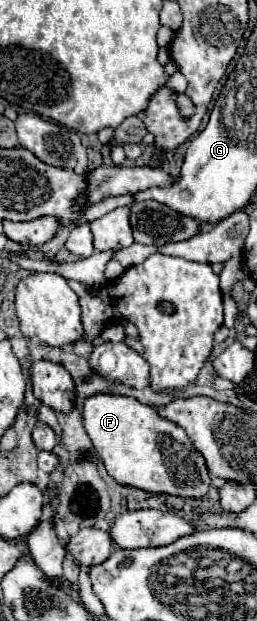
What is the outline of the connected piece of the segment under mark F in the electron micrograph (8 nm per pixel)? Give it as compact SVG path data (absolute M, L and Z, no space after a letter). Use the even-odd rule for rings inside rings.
M93 395L85 401L83 425L107 473L119 485L185 499L205 497L211 477L203 455L193 447L179 425L159 417L153 407L143 405L133 397Z

